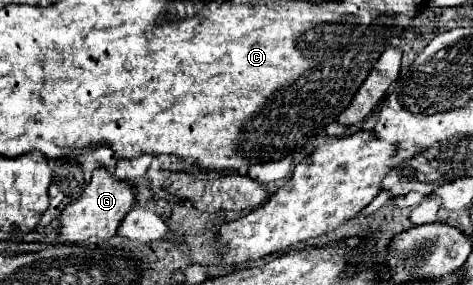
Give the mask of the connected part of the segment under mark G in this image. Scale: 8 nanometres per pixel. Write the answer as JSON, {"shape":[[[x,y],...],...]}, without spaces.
{"shape":[[[98,170],[92,176],[90,186],[86,186],[84,196],[78,198],[78,202],[72,202],[62,210],[58,216],[60,222],[60,232],[58,232],[58,244],[66,246],[82,246],[84,242],[94,242],[94,240],[110,240],[128,210],[134,206],[134,188],[128,182],[116,180],[116,176],[108,174],[106,170]]]}

